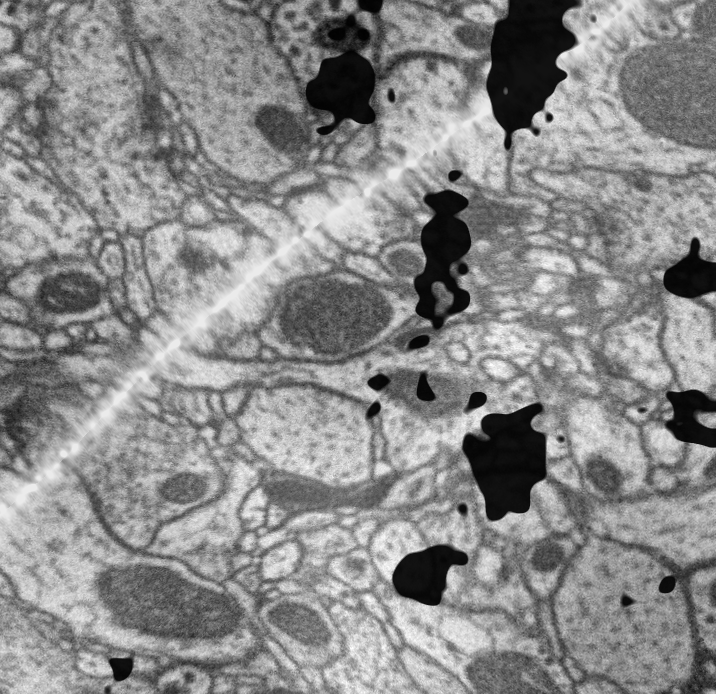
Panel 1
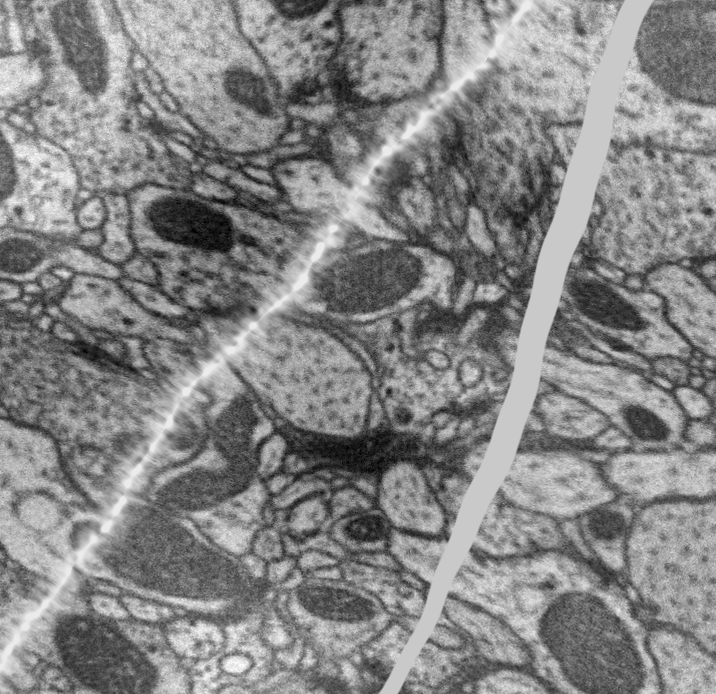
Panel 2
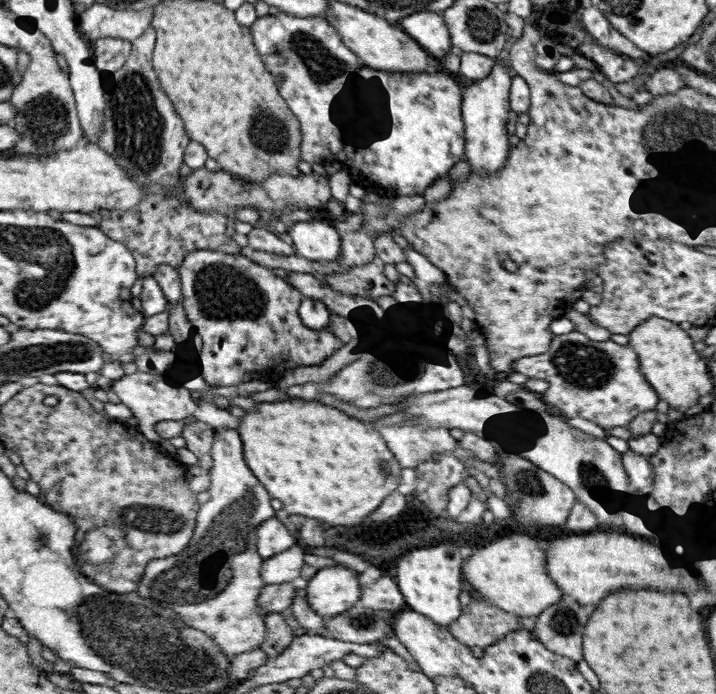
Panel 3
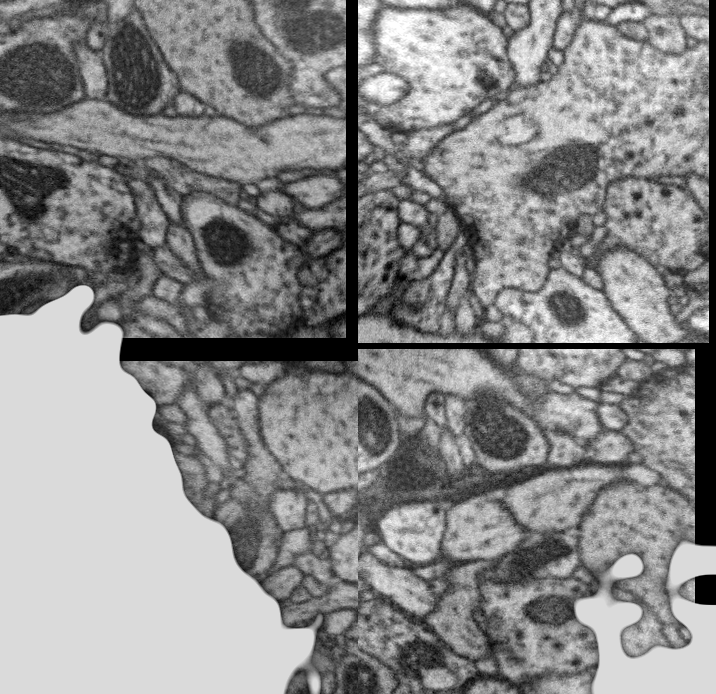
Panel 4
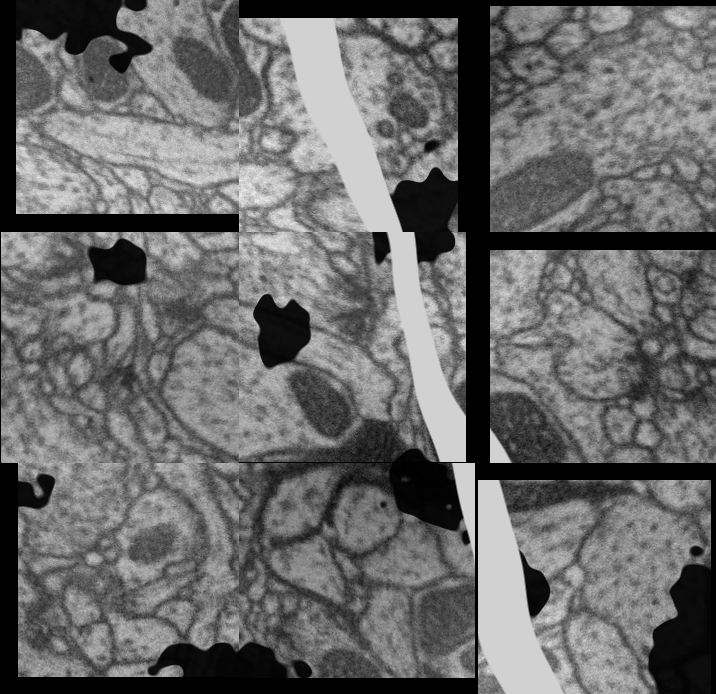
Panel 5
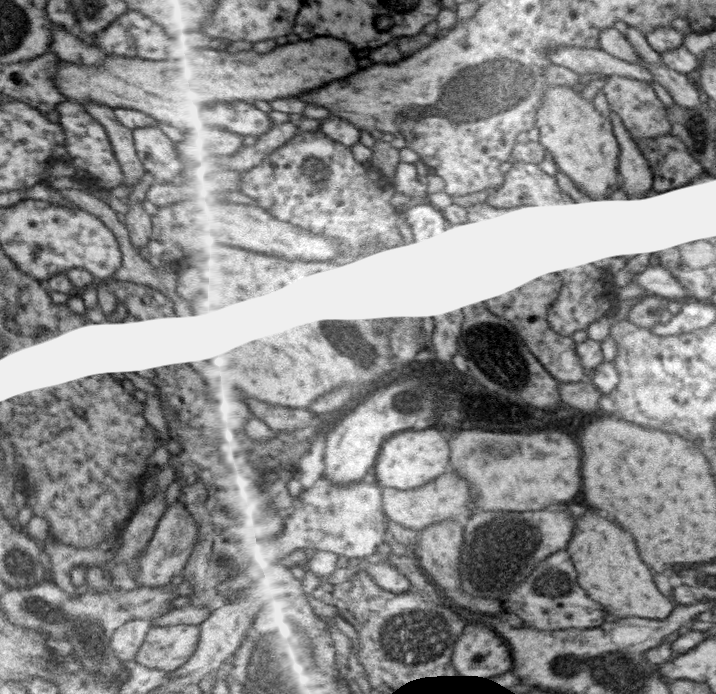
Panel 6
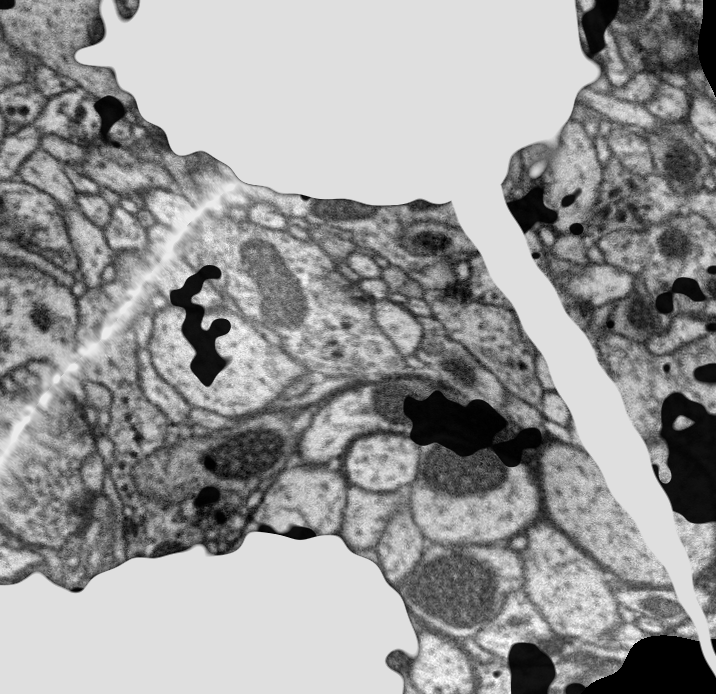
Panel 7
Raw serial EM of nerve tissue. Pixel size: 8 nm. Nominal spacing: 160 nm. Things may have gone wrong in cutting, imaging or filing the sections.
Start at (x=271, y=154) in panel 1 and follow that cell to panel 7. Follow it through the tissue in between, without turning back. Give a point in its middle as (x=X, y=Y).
(x=55, y=3)

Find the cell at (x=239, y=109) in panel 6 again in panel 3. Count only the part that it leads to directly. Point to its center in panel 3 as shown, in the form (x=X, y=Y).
(x=313, y=240)

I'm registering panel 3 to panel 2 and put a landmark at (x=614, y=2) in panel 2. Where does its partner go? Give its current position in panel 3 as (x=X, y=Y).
(x=622, y=109)

